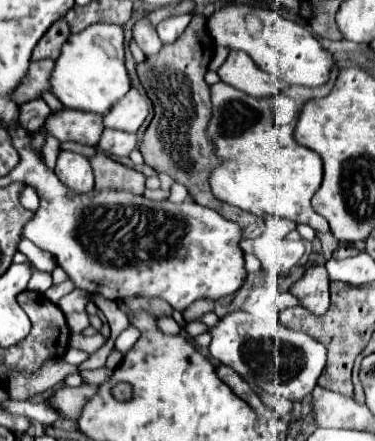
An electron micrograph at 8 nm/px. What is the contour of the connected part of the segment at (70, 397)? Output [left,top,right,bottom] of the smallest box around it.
[46,384,98,420]

